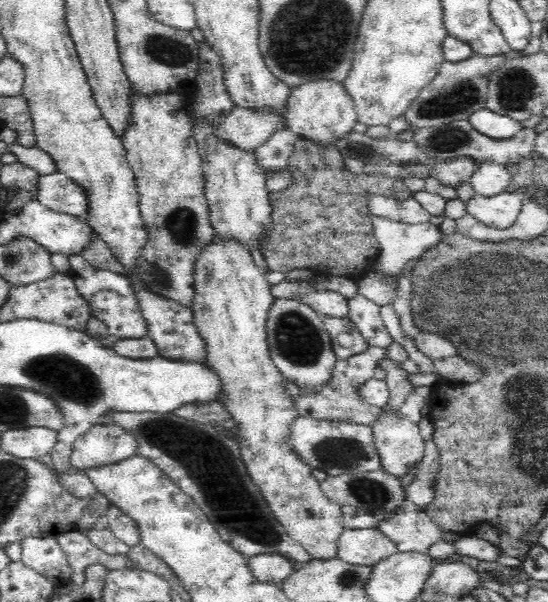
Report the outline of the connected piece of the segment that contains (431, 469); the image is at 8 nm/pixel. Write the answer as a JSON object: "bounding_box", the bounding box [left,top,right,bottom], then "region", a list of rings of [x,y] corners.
{"bounding_box":[407,417,441,509],"region":[[[429,417],[419,421],[419,429],[425,437],[426,449],[423,459],[418,463],[414,478],[407,485],[408,501],[423,509],[433,504],[437,491],[437,477],[441,473],[441,448],[433,438],[434,425]]]}

